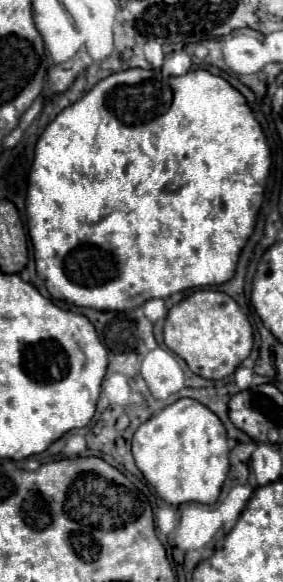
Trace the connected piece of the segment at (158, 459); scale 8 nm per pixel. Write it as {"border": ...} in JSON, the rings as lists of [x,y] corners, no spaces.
{"border":[[[181,398],[175,404],[169,404],[167,408],[163,408],[159,414],[149,418],[147,422],[143,422],[133,436],[133,456],[135,456],[137,468],[143,472],[147,482],[155,486],[157,494],[173,506],[185,504],[185,502],[215,504],[229,472],[227,432],[221,420],[207,406],[203,406],[201,402],[193,398]]]}

